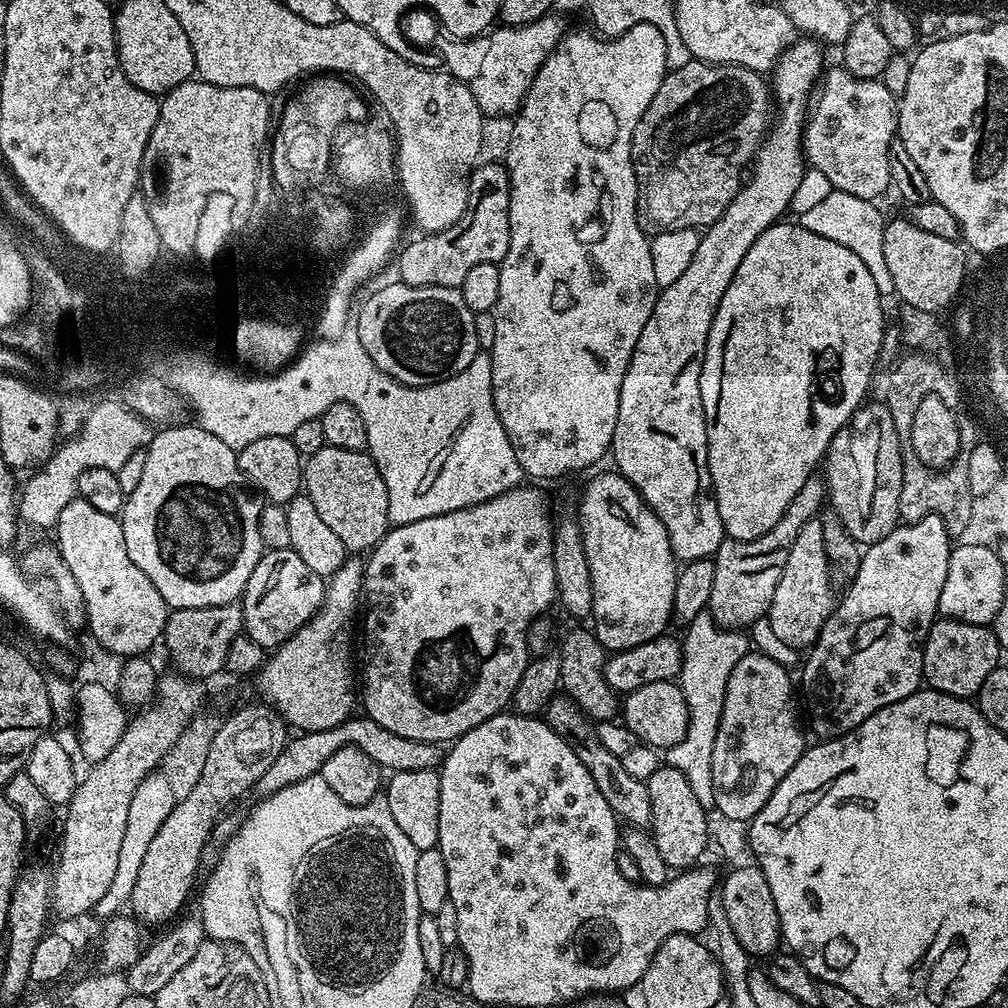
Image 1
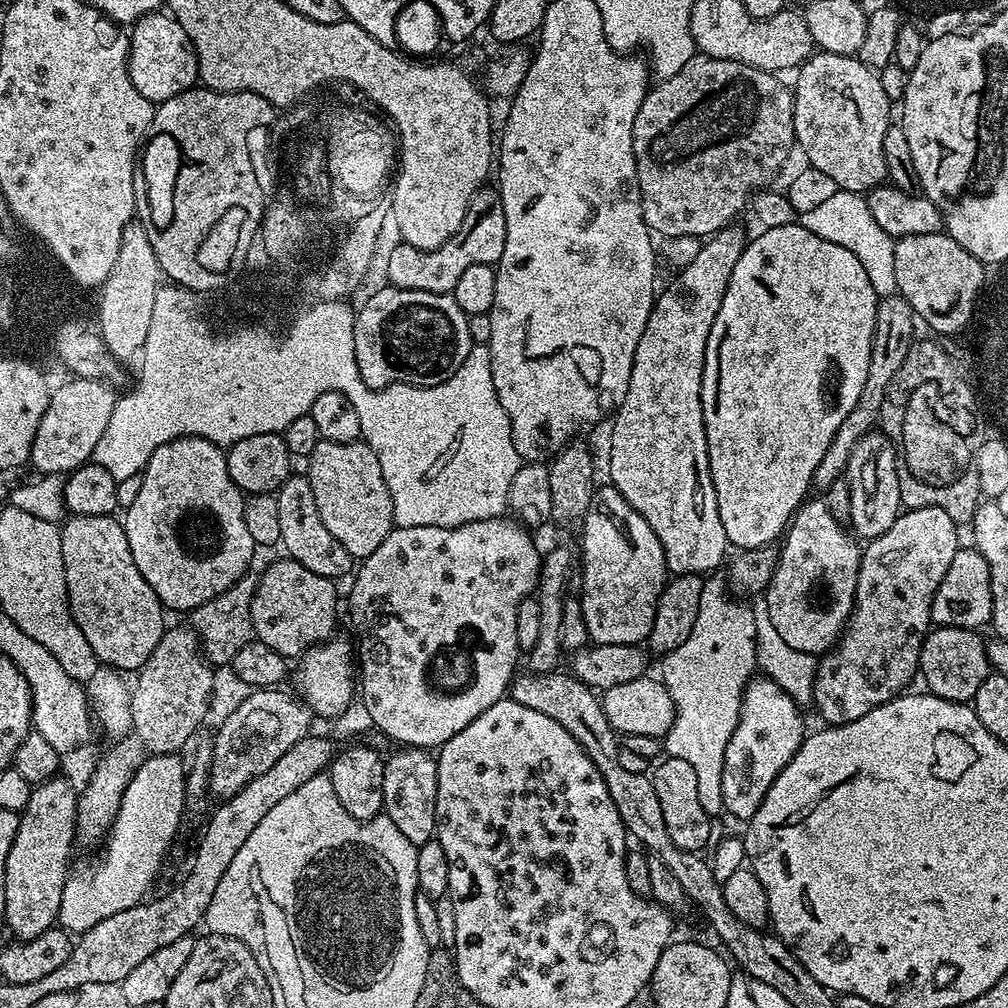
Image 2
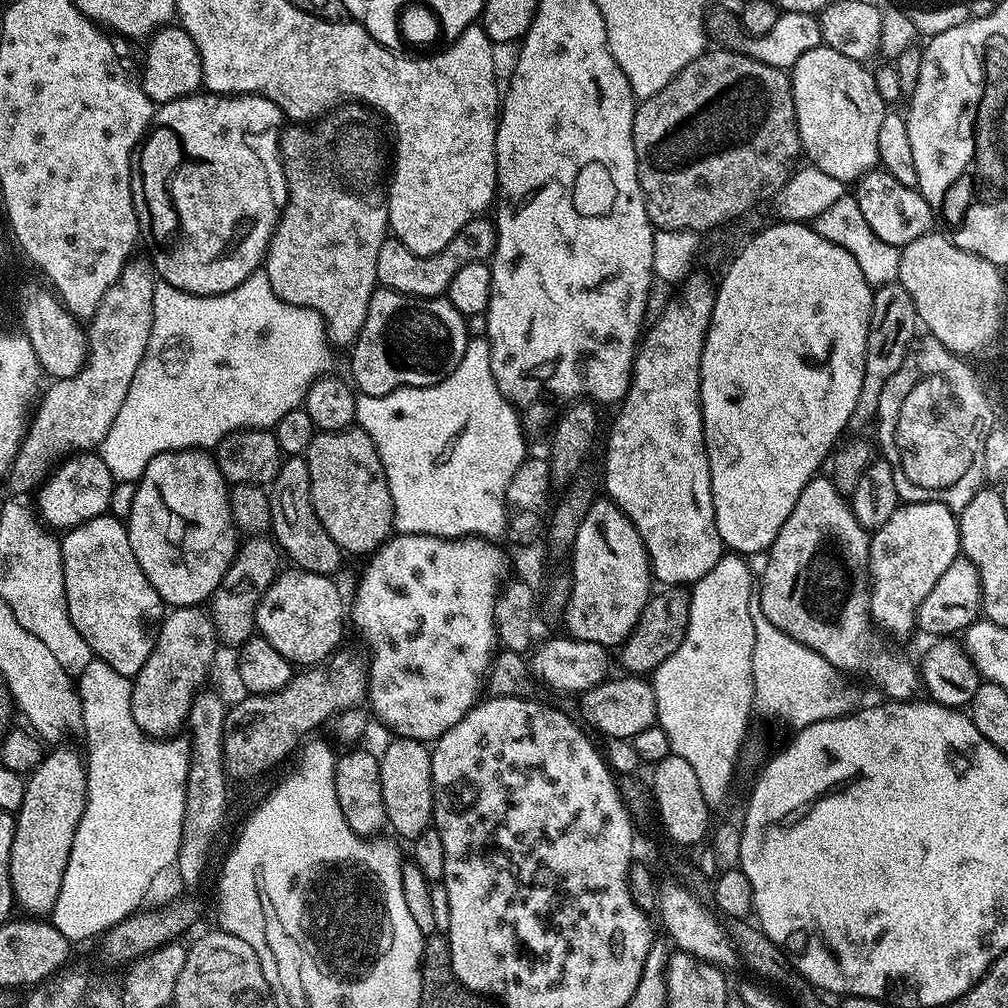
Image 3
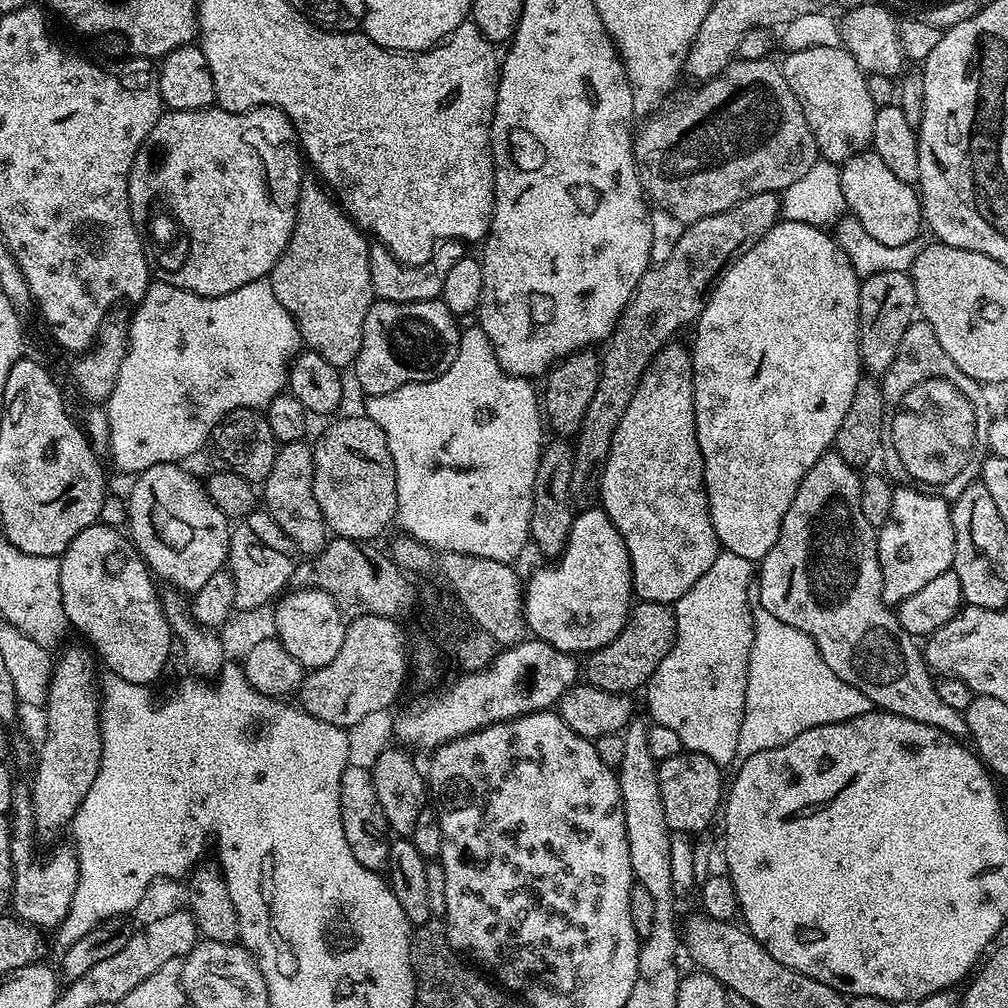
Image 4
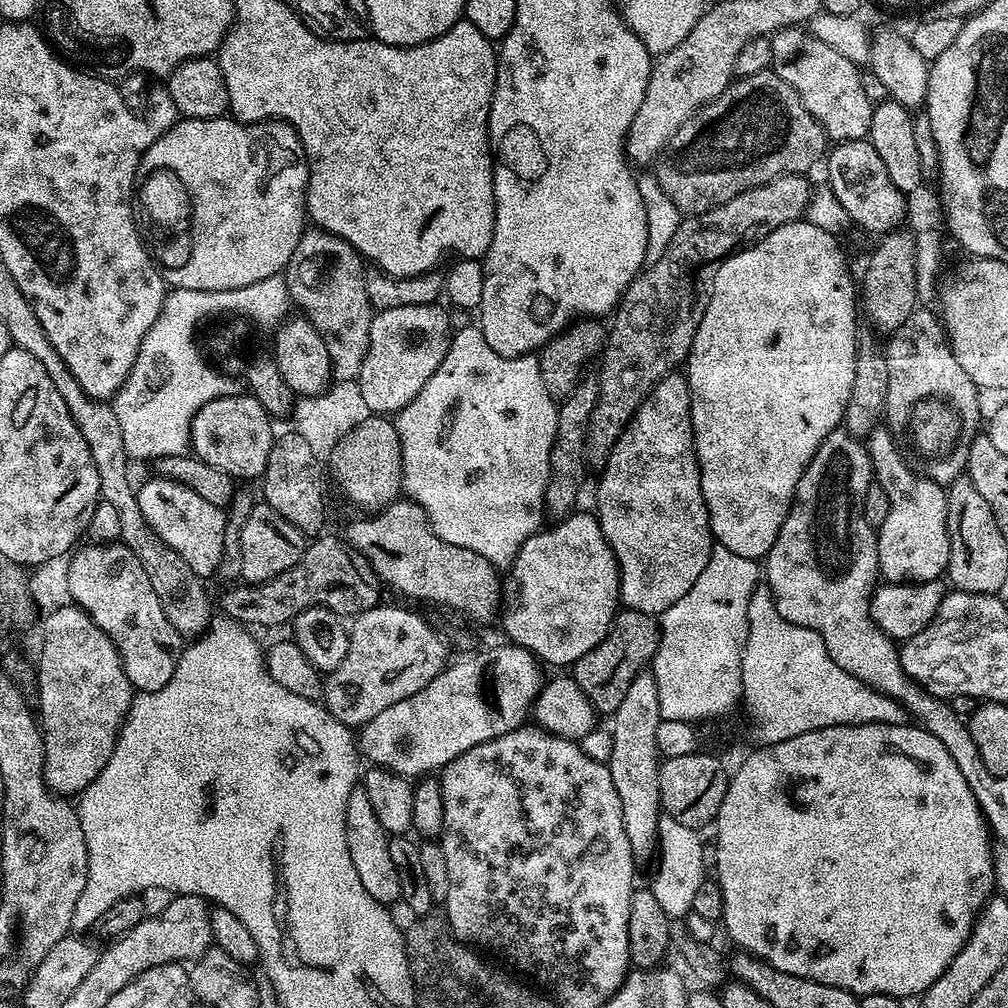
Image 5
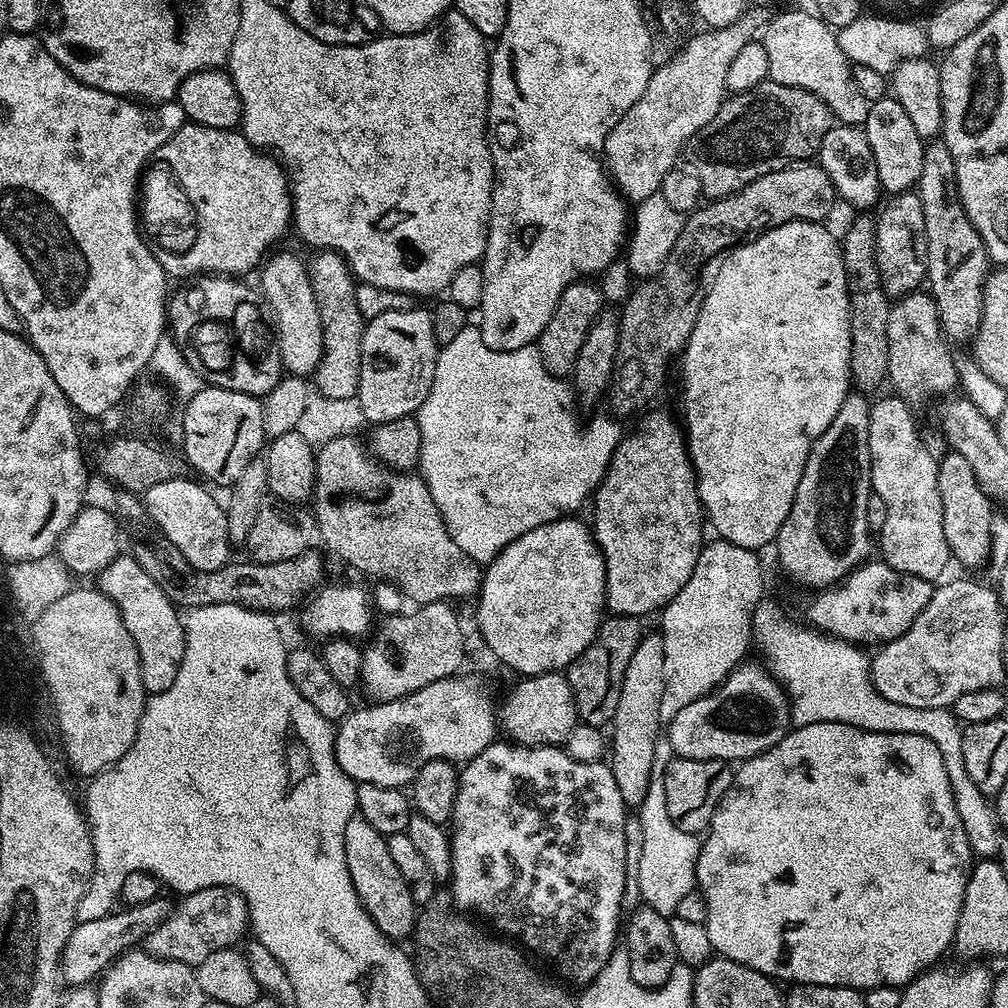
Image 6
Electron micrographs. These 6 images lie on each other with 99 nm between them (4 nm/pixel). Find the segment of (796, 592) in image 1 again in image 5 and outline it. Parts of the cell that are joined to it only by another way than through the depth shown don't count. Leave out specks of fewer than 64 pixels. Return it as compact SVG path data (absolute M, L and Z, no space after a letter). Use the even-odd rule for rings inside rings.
M841 426L833 430L833 432L825 438L822 446L818 446L818 450L814 454L814 458L810 462L810 466L806 466L806 470L802 474L802 478L796 487L796 497L792 500L790 510L786 514L786 518L782 522L782 530L778 530L778 538L774 542L774 546L767 554L766 559L762 564L762 572L766 577L768 589L772 591L772 597L776 603L776 608L781 612L790 622L794 622L798 626L806 626L812 628L822 638L822 642L826 642L826 650L838 662L838 666L842 666L850 674L854 674L862 682L866 682L871 688L877 688L880 692L884 692L892 700L897 700L909 713L912 712L917 716L915 719L921 725L927 727L930 734L934 734L946 746L946 750L950 750L950 754L954 758L954 762L958 762L958 766L962 770L962 778L969 780L981 774L986 774L986 766L982 762L982 758L978 754L978 746L974 746L974 738L970 738L968 733L967 723L961 717L957 716L952 711L951 707L941 697L929 696L927 692L921 690L917 685L912 683L911 678L906 674L906 670L900 661L900 648L883 632L879 626L874 622L872 617L872 594L878 584L878 573L880 567L878 566L878 550L876 549L876 532L866 522L866 514L864 513L864 499L868 493L869 488L874 483L872 475L872 460L868 457L867 443L859 436L851 436L848 429Z

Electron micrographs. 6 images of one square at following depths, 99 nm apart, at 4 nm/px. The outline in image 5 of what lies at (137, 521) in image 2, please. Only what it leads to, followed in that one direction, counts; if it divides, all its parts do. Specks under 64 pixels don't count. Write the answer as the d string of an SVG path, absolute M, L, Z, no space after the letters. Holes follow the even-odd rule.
M151 478L144 485L139 485L136 497L138 506L142 506L142 514L146 522L202 578L215 573L220 566L222 550L224 549L224 525L226 523L225 509L210 506L206 498L194 494L186 486L173 480Z

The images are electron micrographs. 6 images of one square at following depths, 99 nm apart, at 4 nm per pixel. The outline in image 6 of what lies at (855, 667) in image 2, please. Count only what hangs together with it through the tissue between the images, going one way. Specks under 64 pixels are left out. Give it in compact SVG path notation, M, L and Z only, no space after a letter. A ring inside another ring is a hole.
M900 394L884 396L868 409L868 445L872 491L886 502L886 526L878 534L883 563L902 574L939 581L950 565L946 530L942 526L942 498L938 498L937 457L920 445L916 420Z

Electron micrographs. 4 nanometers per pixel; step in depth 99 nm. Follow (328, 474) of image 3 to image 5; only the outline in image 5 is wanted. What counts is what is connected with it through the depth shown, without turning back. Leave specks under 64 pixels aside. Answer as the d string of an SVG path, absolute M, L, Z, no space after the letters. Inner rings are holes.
M370 414L366 417L362 423L354 426L352 430L350 430L341 440L338 442L336 446L333 448L333 452L326 457L326 472L332 475L332 480L336 483L336 488L341 492L342 495L345 496L346 499L349 500L350 503L353 504L356 508L361 508L361 513L364 514L375 514L381 512L385 506L388 504L392 504L398 499L402 492L402 485L404 483L404 475L402 474L402 446L400 445L400 439L398 438L398 430L396 429L395 423L387 415L384 414Z

